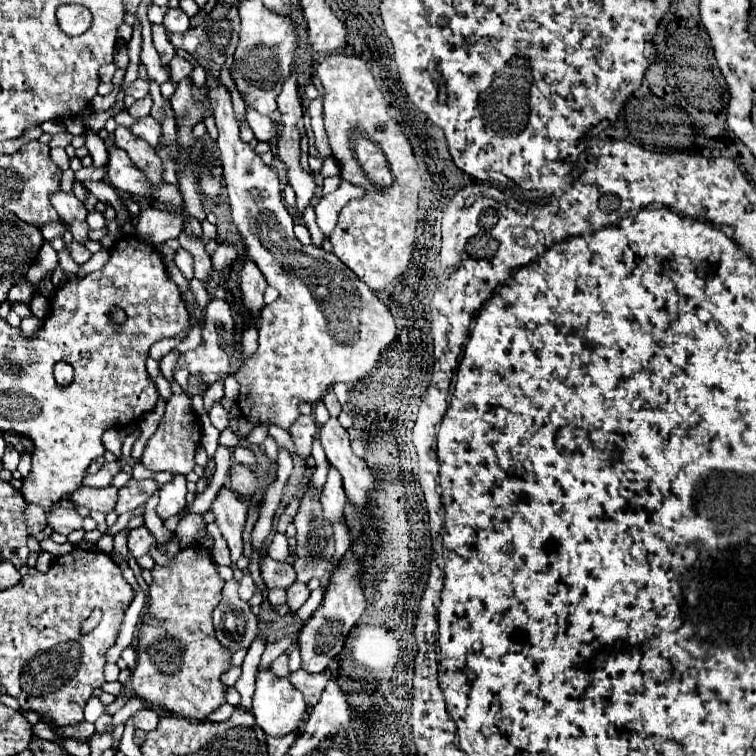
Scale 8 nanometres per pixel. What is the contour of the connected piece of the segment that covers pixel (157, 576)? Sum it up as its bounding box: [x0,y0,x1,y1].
[132,547,232,721]

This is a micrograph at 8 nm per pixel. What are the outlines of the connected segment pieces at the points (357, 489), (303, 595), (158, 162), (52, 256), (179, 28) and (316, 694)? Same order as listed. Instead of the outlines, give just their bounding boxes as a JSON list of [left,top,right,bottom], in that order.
[[320,417,372,507],[286,583,310,611],[114,127,162,185],[26,241,58,293],[164,7,190,33],[290,669,330,705]]

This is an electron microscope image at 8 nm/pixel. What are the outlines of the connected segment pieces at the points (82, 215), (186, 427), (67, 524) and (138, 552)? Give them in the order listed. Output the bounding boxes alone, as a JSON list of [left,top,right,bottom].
[[50,191,86,225],[142,391,202,473],[46,507,82,535],[128,525,156,559]]

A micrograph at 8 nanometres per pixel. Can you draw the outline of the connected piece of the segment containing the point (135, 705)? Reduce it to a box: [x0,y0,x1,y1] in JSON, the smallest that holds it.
[106,699,146,733]

